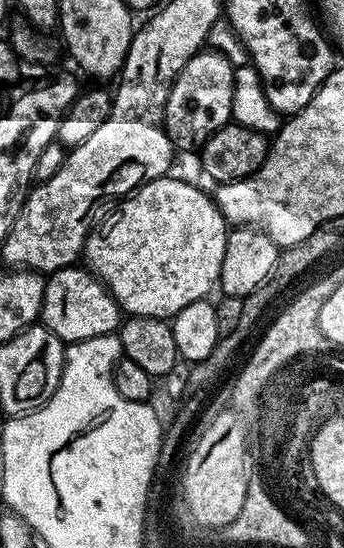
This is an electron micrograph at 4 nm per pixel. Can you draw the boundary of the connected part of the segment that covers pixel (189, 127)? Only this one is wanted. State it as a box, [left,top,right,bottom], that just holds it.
[166,49,235,151]

